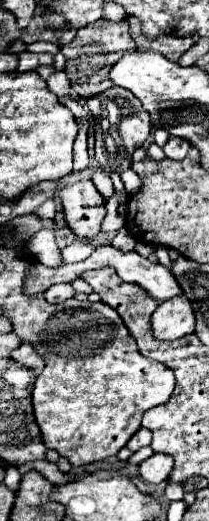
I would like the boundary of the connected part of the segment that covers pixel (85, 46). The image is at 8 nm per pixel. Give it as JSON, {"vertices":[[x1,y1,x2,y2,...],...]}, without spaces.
{"vertices":[[98,19,92,25,86,25,78,29,72,43,62,47,62,53,66,59,82,57,82,55,98,55,98,53,110,53,116,59,120,59,124,53,134,51,136,43,132,41,128,33,128,23,118,21,106,21]]}

